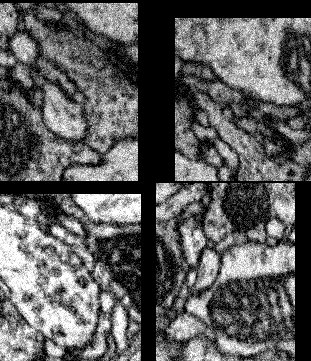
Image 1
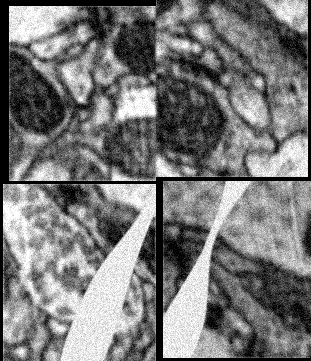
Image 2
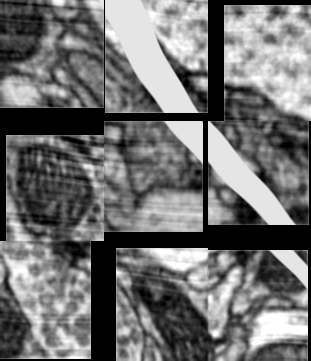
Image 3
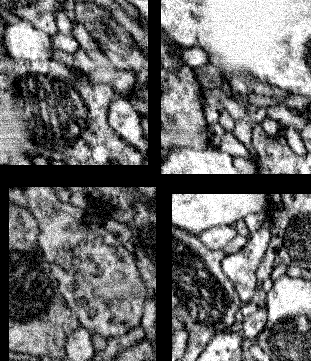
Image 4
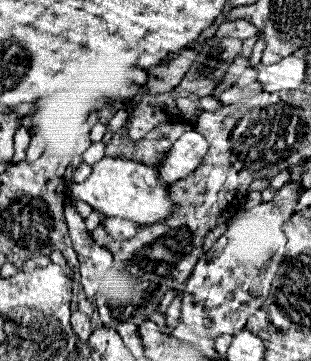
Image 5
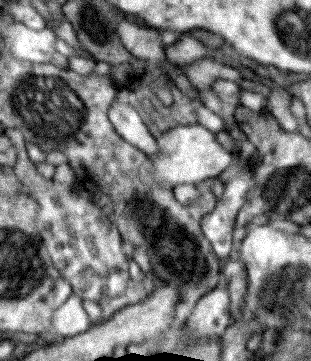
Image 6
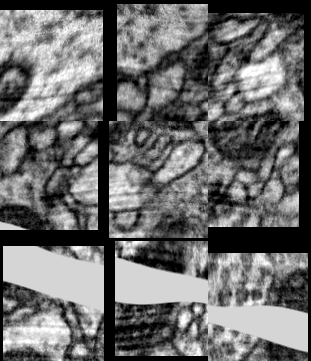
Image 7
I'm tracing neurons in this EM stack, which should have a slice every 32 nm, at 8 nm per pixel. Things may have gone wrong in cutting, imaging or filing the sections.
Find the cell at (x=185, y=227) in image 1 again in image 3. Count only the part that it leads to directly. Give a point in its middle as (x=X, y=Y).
(x=210, y=307)

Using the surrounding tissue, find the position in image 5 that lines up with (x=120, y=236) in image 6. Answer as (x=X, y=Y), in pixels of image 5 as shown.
(x=195, y=269)

